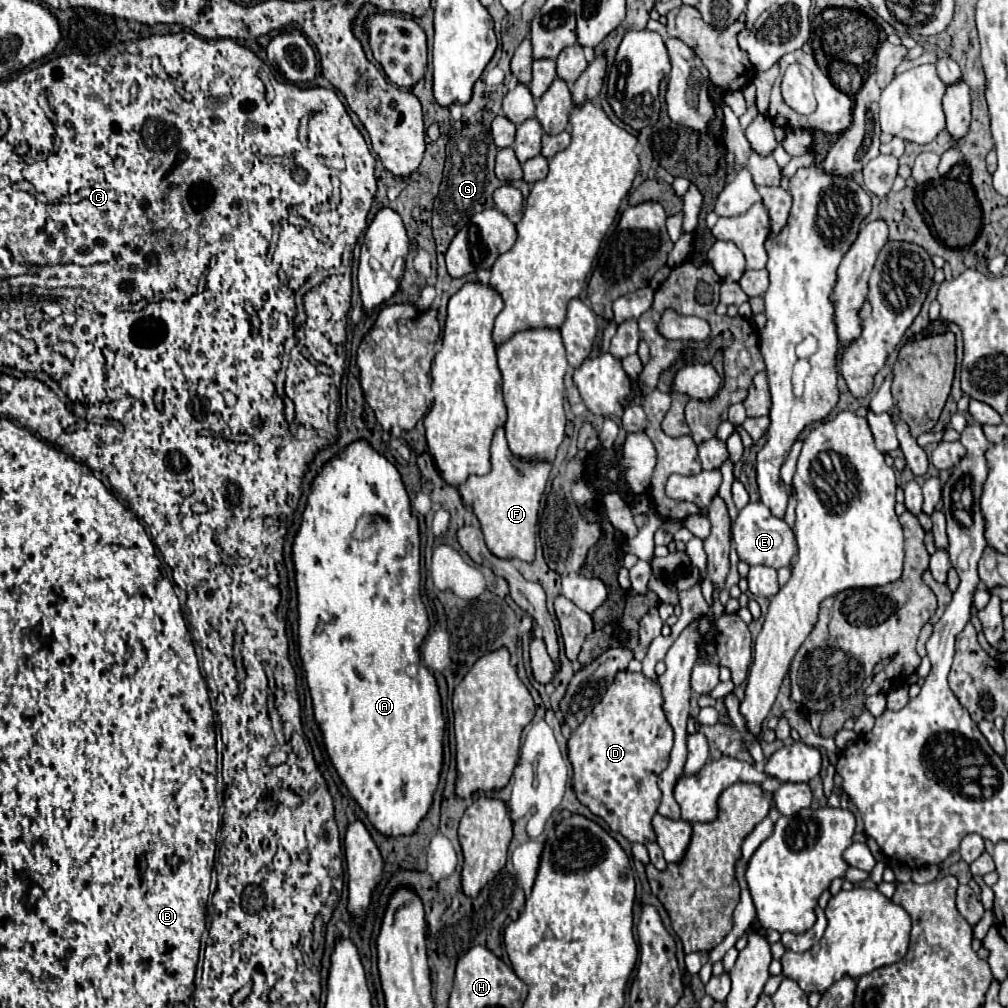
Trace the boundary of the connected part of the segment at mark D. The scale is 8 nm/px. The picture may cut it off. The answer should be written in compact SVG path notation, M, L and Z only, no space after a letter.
M620 672L612 686L608 686L602 700L594 706L592 714L572 732L568 740L568 758L574 768L574 792L578 800L590 808L592 814L606 820L606 824L620 832L630 842L648 844L656 840L652 828L652 816L660 804L660 790L656 778L664 766L668 766L668 754L672 750L672 728L664 718L660 706L660 686L644 678L640 672Z

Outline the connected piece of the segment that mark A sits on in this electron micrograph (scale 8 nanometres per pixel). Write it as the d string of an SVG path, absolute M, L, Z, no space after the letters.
M358 440L358 442L350 444L338 458L330 460L312 484L312 494L310 494L308 506L302 514L300 532L294 540L292 552L294 552L294 566L296 566L298 614L300 614L298 650L300 650L302 666L306 672L306 684L308 684L310 696L312 696L314 718L322 732L324 748L326 748L330 762L336 768L340 780L344 782L344 786L348 788L348 792L356 800L356 804L364 810L364 814L368 816L372 826L382 836L390 836L390 838L410 836L418 830L418 824L428 814L432 800L434 800L434 792L440 782L442 760L444 760L442 738L444 738L446 724L444 724L444 716L442 716L442 704L440 704L436 678L420 662L420 644L424 642L424 636L428 634L428 628L430 628L428 614L426 614L426 608L420 598L420 534L418 534L418 520L410 508L410 498L404 490L402 478L400 478L398 470L394 468L394 464L390 464L384 456L374 452L366 440Z

